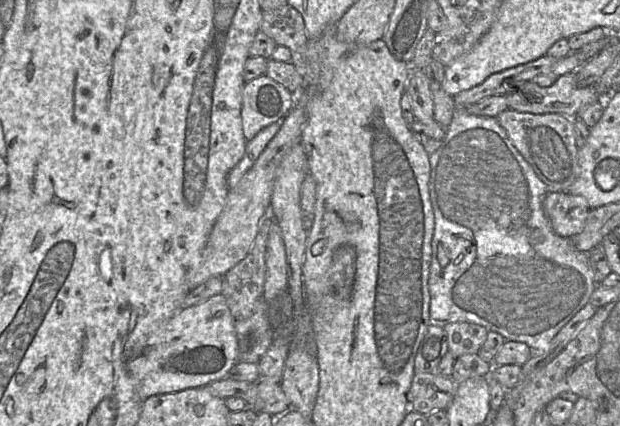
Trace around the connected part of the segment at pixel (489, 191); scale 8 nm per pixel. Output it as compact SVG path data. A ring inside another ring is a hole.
M456 106L450 124L444 130L444 137L440 146L429 156L429 195L434 213L434 232L431 240L431 265L428 280L430 319L446 323L468 322L481 325L488 331L501 334L506 341L527 344L532 349L532 355L539 355L547 350L558 332L589 303L598 283L593 277L589 263L589 253L580 251L571 238L559 236L553 230L543 208L543 200L549 192L548 187L513 145L497 118L471 114L465 107ZM439 244L443 245L449 255L450 261L445 267L441 267L437 258Z

